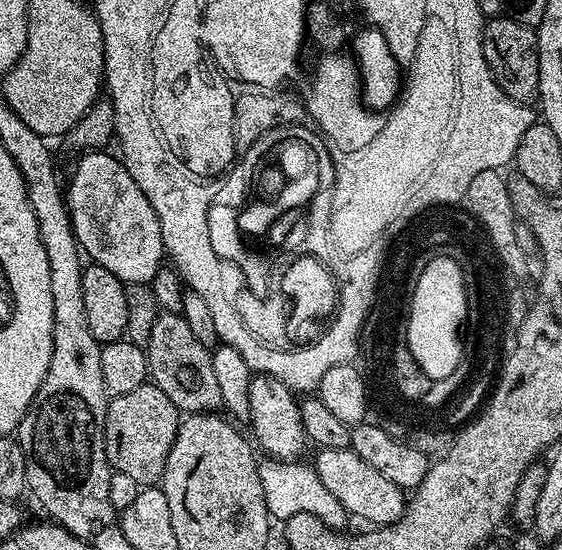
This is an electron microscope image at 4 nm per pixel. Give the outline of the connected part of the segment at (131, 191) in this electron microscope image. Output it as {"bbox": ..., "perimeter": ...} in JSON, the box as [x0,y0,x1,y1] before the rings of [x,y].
{"bbox":[64,151,165,285],"perimeter":[[[85,151],[80,154],[73,178],[67,181],[64,190],[65,206],[69,208],[69,218],[77,236],[78,246],[90,262],[107,267],[111,275],[124,281],[126,285],[148,285],[154,275],[163,268],[165,244],[159,231],[159,219],[135,179],[127,171],[125,162],[113,157],[109,151]]]}

